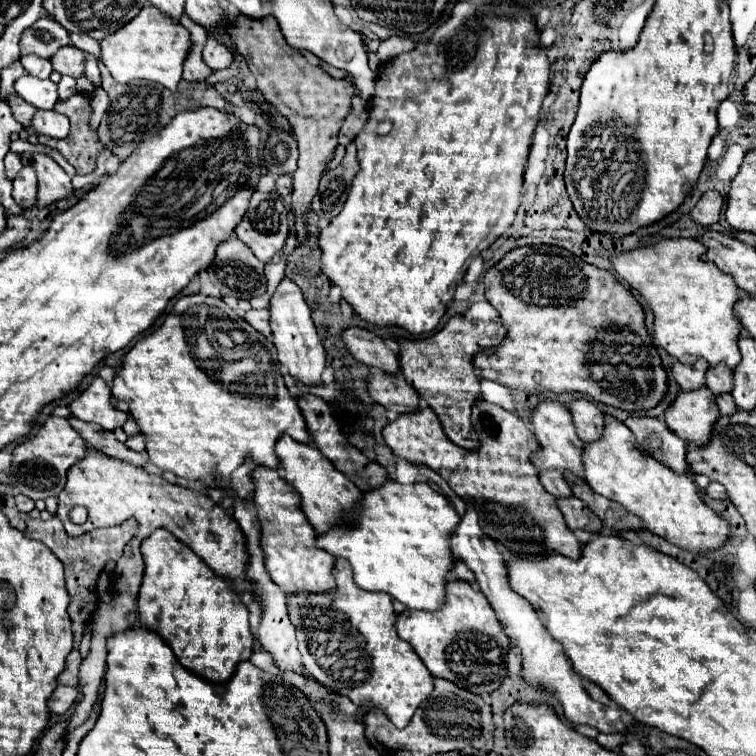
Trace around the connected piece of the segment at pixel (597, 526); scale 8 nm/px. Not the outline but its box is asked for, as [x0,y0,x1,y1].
[557,495,601,531]

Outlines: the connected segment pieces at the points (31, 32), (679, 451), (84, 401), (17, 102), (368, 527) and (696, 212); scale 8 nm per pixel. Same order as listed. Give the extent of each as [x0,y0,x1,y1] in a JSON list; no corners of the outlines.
[[21,17,69,59],[625,417,687,473],[69,375,127,431],[7,93,36,133],[317,479,459,611],[691,191,723,227]]

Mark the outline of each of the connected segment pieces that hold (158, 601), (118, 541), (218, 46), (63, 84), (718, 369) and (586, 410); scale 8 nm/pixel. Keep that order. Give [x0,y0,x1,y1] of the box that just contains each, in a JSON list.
[[137,529,253,683],[27,517,137,643],[203,35,233,69],[59,77,75,99],[707,363,733,395],[567,399,603,443]]

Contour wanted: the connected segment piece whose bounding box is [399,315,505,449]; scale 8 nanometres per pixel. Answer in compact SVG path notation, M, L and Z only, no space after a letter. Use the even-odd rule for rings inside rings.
M453 315L447 325L435 333L435 343L429 339L399 339L399 367L407 383L429 403L429 407L443 419L445 435L463 449L475 449L477 437L473 437L471 407L481 397L479 377L473 369L473 355L485 347L495 347L503 341L505 327L499 321L471 321L463 315ZM463 391L463 395L459 395ZM455 411L455 419L451 419Z

